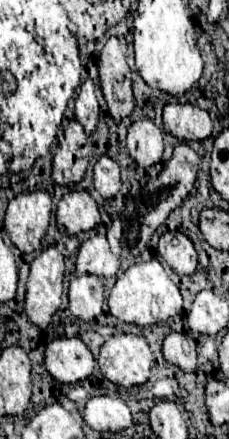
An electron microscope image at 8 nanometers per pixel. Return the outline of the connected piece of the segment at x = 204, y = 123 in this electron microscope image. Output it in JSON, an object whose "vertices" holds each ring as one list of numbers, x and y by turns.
{"vertices":[[166,104,164,130,178,140,206,140,212,134,212,120,206,110,192,104]]}

